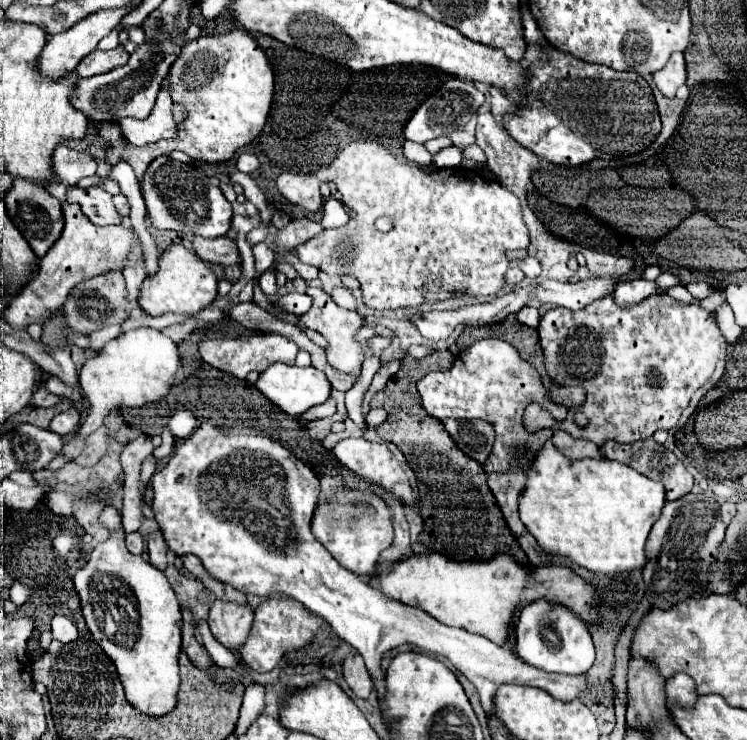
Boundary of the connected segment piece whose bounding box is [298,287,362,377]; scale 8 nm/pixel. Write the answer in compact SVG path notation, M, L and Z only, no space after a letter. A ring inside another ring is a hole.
M308 287L308 289L306 289L306 295L312 297L312 307L310 307L310 315L298 317L298 327L302 325L302 329L312 329L312 331L322 333L322 335L330 341L330 347L326 349L328 363L330 363L334 369L338 369L338 371L344 371L344 373L348 373L348 375L360 377L362 347L360 347L360 343L354 339L354 335L356 335L356 331L362 327L362 317L360 317L356 311L348 311L348 309L338 307L338 305L332 301L332 297L330 297L328 293L324 293L322 289Z

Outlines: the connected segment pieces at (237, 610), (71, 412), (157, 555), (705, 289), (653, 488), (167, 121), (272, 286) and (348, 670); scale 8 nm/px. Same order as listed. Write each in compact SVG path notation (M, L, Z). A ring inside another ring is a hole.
M214 601L208 617L210 631L218 643L222 643L226 649L230 649L238 665L246 671L246 667L240 663L240 647L244 645L250 627L254 621L254 613L248 605L238 605L238 603L226 603L226 601Z
M66 409L62 413L58 413L52 421L50 421L50 431L58 433L58 435L70 435L76 431L76 427L80 425L80 415L76 409Z
M154 531L148 535L148 553L150 553L150 563L154 567L158 567L160 571L166 569L166 553L168 553L168 545L162 537L162 531Z
M688 283L686 289L696 297L696 299L706 299L714 293L714 289L708 283Z
M546 445L538 451L532 467L528 469L528 481L518 501L522 523L536 537L544 551L548 551L550 555L570 557L580 567L586 567L592 573L606 575L644 567L644 545L648 533L654 521L658 521L666 503L664 485L640 475L632 467L610 459L570 461L552 445Z
M168 75L162 81L162 89L158 93L156 105L146 121L136 121L136 119L122 119L120 129L126 141L142 147L148 143L156 143L160 139L174 139L178 135L176 123L172 119L172 99L168 91Z
M268 269L264 275L260 275L260 287L262 287L262 291L268 297L272 297L276 293L276 289L278 289L278 285L276 285L276 271Z
M358 653L346 655L346 659L342 661L342 675L344 675L348 687L354 691L356 697L366 699L370 695L370 691L372 691L372 677L366 671L362 655L358 655Z

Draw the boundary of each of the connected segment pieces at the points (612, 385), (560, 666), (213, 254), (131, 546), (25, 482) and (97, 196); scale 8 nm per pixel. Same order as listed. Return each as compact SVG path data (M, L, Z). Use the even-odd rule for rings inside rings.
M612 295L598 299L580 311L556 307L540 319L538 335L548 377L556 385L582 385L588 391L588 399L584 401L584 405L580 405L578 409L570 409L568 425L562 425L560 429L570 433L572 437L592 441L598 447L604 445L608 439L618 443L634 443L652 437L658 429L668 431L676 427L682 411L690 403L692 393L712 377L720 359L722 345L726 345L716 325L714 313L708 313L698 305L680 303L670 295L652 295L628 309L618 307ZM646 309L654 313L654 321L650 321L650 317L634 317L634 313L646 313ZM576 411L582 411L590 419L590 425L586 429L576 427Z
M538 599L522 609L516 623L516 653L532 667L554 673L586 673L594 663L594 645L584 621L562 605L546 605Z
M194 237L192 247L196 255L206 263L218 263L218 265L236 265L238 263L238 249L236 243L230 237Z
M128 533L126 535L126 547L132 555L142 555L144 551L144 541L142 541L142 535L140 533Z
M20 470L20 471L15 471L12 472L9 476L8 479L14 481L15 483L18 483L23 486L35 486L35 480L32 476L32 473L26 471L26 470Z
M78 185L70 187L66 193L68 203L78 203L82 213L94 223L94 225L118 225L120 215L114 209L112 195L106 193L100 187L88 187L82 189Z

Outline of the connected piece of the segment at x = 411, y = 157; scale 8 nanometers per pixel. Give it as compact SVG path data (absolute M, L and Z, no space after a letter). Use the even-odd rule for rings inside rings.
M404 141L404 157L412 163L418 163L418 165L430 165L432 163L432 155L426 151L426 147L412 143L412 141Z

